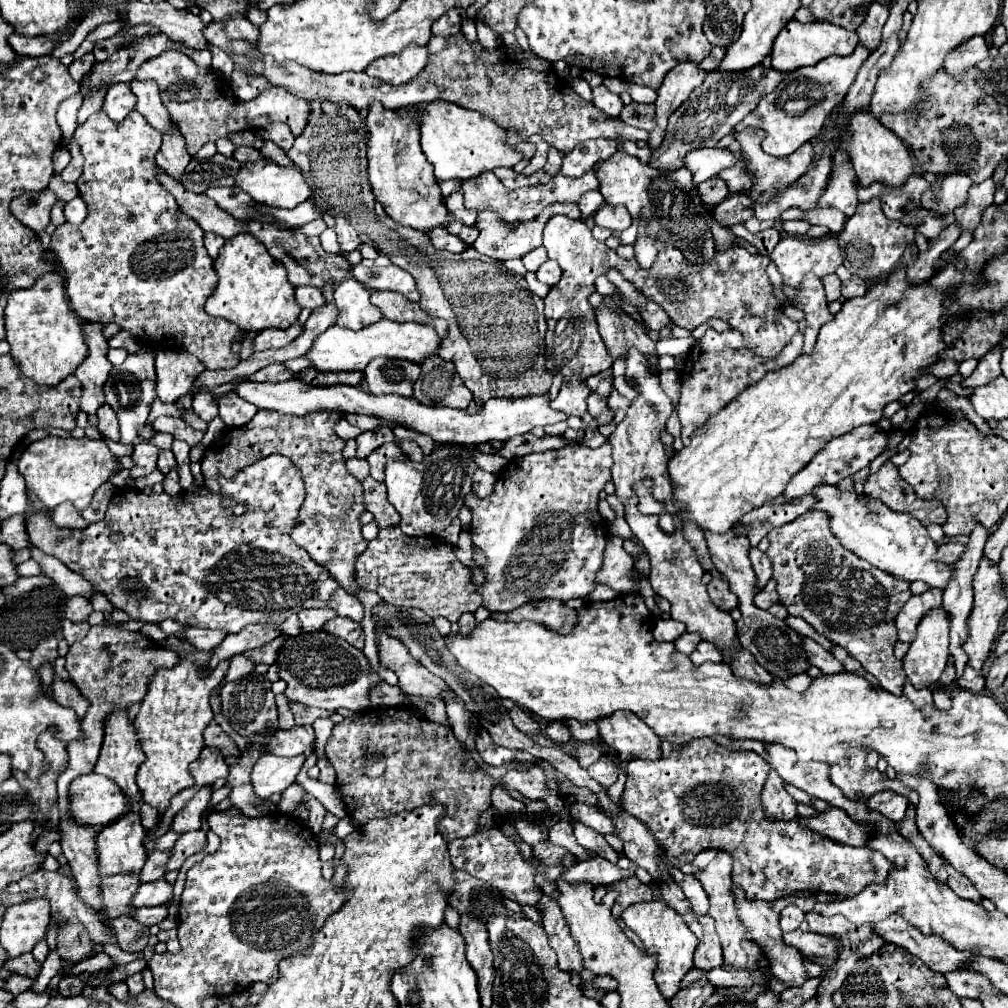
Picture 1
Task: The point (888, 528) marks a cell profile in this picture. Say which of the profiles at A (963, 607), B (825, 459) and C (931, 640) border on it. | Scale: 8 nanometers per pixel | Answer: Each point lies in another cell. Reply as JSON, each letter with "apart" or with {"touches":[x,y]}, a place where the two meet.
{"A":{"touches":[951,578]},"B":{"touches":[823,484]},"C":"apart"}

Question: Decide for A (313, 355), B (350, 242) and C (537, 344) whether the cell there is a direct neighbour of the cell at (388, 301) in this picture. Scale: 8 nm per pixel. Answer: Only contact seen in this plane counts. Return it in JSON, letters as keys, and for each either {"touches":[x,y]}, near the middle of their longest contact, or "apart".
{"A":{"touches":[414,322]},"B":"apart","C":{"touches":[435,317]}}

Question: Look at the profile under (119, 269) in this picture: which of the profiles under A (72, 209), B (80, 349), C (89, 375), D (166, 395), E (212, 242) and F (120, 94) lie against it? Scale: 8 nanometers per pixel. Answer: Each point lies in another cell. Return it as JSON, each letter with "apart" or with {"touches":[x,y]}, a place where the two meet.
{"A":{"touches":[86,213]},"B":{"touches":[67,297]},"C":{"touches":[92,322]},"D":{"touches":[191,353]},"E":{"touches":[206,247]},"F":{"touches":[116,120]}}

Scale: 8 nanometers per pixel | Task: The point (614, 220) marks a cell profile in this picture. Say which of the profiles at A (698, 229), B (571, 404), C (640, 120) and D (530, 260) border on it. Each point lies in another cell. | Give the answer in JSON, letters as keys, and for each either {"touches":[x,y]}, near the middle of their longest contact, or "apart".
{"A":{"touches":[623,205]},"B":"apart","C":"apart","D":"apart"}

